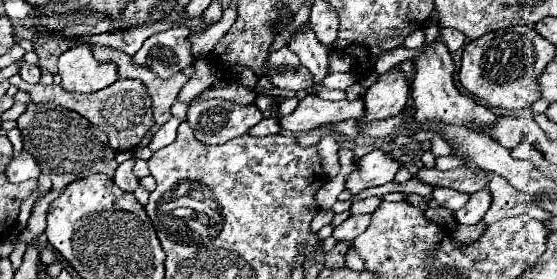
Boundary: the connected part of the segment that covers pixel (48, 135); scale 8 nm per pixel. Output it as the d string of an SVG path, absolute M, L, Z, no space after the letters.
M28 104L28 110L18 118L24 148L36 156L42 174L52 178L52 190L64 190L68 184L90 174L106 174L114 178L116 160L108 144L108 136L72 110L56 108L54 104Z

